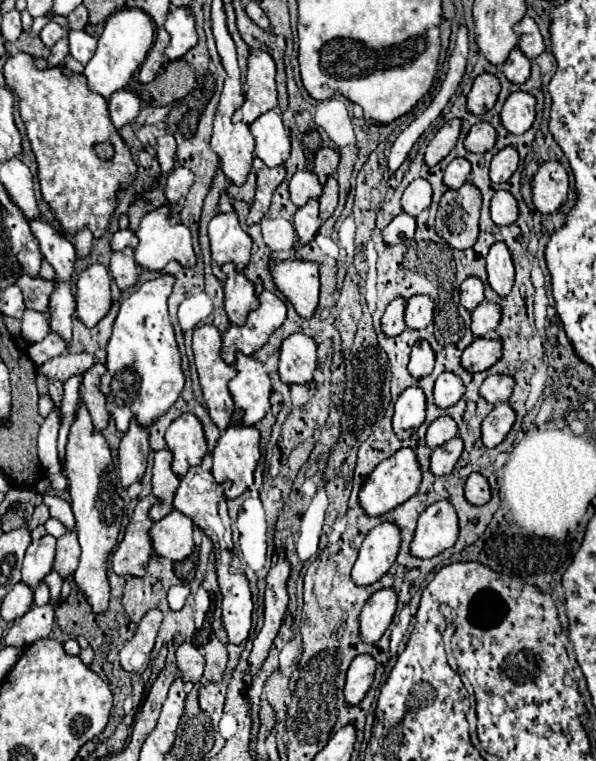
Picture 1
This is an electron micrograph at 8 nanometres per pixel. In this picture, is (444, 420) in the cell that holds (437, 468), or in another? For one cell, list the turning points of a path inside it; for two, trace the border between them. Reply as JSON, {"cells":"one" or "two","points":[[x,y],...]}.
{"cells":"two","points":[[432,450],[440,447],[443,443],[449,442],[449,439],[453,439],[458,434]]}

